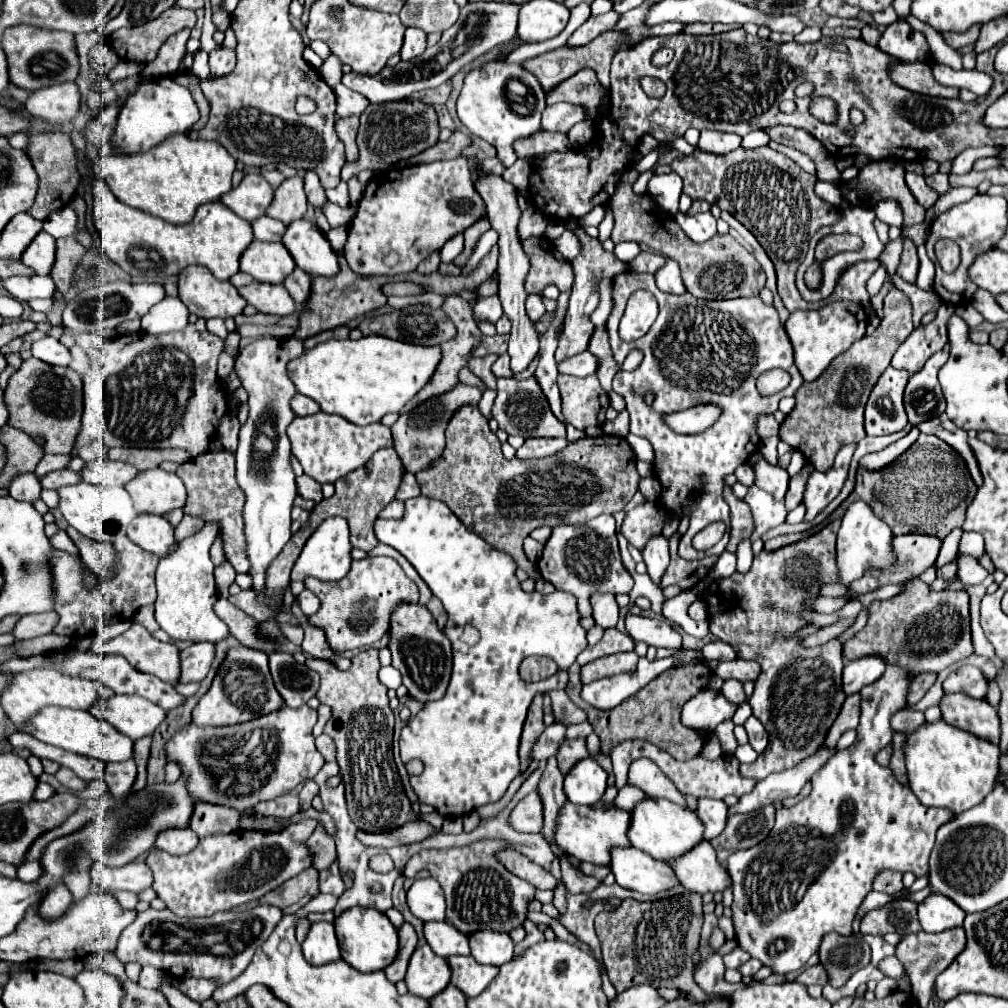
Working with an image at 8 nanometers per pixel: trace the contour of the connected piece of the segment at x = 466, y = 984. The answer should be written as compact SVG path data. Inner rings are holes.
M450 956L448 964L452 970L450 984L460 988L466 996L478 996L498 974L496 966L478 964L472 956Z

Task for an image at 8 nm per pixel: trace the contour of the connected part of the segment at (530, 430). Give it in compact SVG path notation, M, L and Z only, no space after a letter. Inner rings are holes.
M498 378L498 396L494 400L494 406L492 406L492 416L498 420L498 426L502 430L506 430L508 434L520 434L522 438L552 438L552 436L562 436L566 438L566 428L564 424L550 412L550 406L538 386L538 382L534 378L528 378L528 380L514 380L514 378Z

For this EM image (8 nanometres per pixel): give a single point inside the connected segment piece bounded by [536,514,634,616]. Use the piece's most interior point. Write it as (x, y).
(582, 559)

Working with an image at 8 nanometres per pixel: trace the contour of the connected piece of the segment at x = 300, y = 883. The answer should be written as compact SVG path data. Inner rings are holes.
M306 868L306 870L302 870L300 876L288 880L280 888L268 892L262 898L262 902L284 908L288 904L298 902L304 896L312 898L312 896L318 896L318 894L320 894L320 888L318 888L318 870L316 868Z

